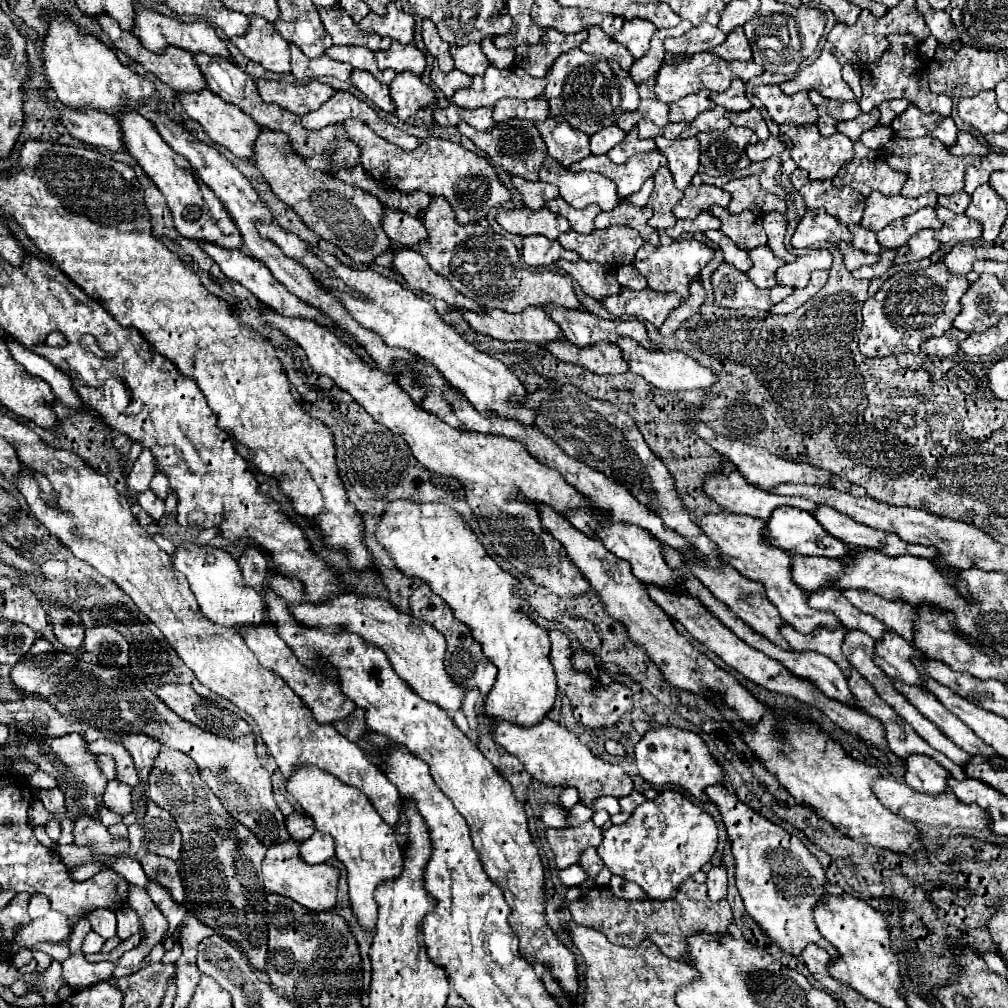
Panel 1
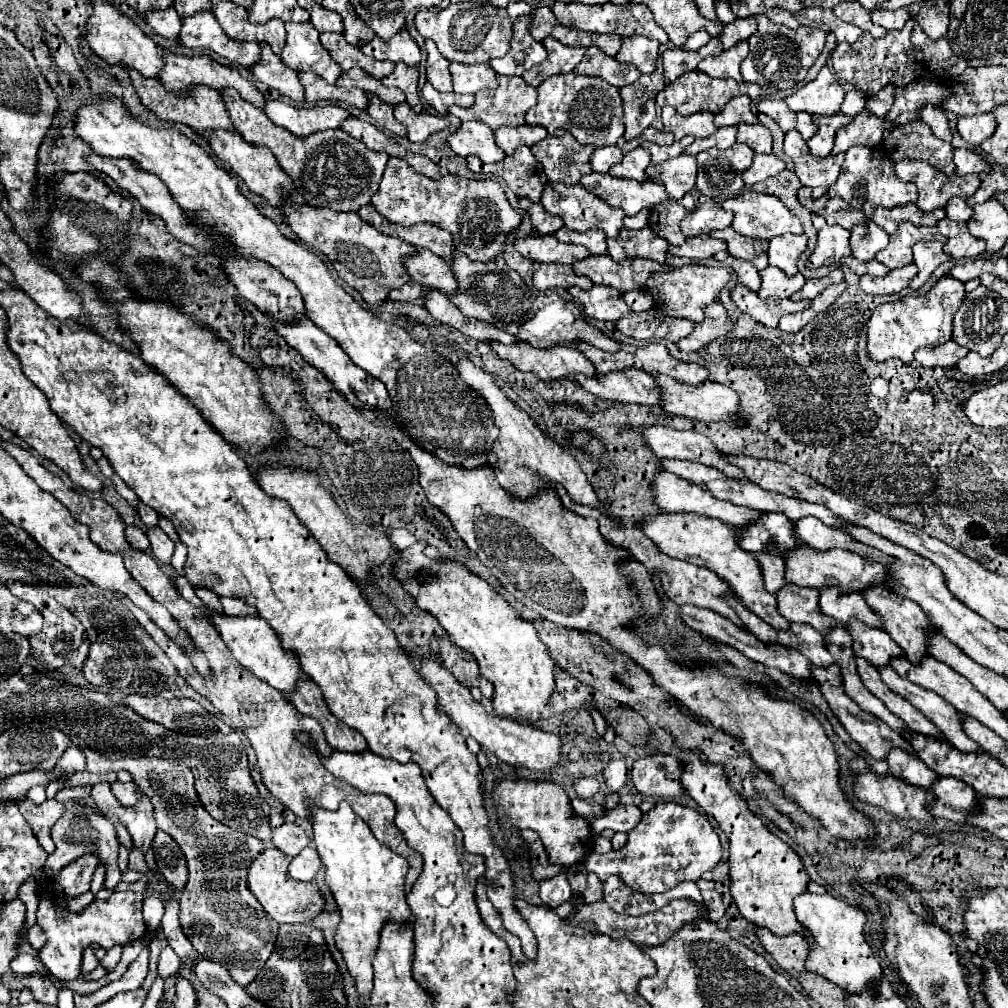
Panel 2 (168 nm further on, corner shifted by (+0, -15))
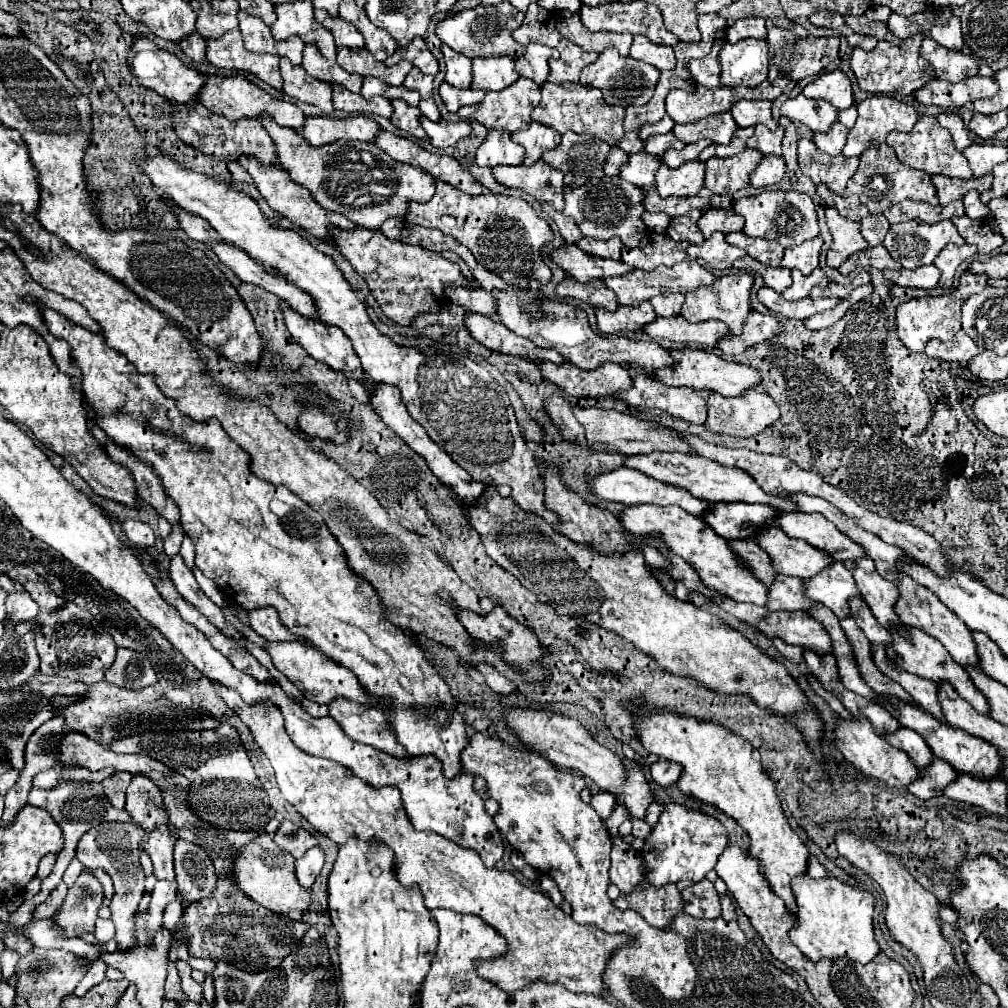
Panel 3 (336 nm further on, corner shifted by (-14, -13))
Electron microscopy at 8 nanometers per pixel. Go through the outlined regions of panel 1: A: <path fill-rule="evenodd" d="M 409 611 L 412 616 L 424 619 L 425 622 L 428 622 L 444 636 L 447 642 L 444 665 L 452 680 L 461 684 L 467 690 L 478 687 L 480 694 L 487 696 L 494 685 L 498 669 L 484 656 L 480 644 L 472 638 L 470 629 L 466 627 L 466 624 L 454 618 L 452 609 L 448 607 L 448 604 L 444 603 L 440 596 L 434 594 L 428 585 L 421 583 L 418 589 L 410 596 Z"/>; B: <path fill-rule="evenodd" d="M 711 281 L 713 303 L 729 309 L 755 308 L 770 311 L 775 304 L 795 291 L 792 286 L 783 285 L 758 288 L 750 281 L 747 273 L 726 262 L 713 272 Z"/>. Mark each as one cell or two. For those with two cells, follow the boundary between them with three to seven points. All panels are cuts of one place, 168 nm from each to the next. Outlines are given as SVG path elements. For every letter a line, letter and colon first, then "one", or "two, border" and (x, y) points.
A: one
B: one

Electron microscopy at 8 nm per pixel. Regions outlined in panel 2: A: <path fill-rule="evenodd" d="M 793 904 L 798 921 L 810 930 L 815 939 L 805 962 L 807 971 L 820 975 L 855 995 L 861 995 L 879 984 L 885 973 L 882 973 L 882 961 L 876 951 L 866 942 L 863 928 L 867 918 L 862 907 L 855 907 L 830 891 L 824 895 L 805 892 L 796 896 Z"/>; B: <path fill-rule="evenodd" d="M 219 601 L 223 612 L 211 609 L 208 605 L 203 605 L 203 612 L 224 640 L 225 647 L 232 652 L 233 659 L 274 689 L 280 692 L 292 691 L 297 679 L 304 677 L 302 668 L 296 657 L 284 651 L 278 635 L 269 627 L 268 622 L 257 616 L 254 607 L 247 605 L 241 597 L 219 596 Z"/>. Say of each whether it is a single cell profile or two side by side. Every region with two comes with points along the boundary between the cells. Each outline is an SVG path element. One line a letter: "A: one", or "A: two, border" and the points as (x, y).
A: one
B: two, border (222, 612), (230, 615), (255, 615)

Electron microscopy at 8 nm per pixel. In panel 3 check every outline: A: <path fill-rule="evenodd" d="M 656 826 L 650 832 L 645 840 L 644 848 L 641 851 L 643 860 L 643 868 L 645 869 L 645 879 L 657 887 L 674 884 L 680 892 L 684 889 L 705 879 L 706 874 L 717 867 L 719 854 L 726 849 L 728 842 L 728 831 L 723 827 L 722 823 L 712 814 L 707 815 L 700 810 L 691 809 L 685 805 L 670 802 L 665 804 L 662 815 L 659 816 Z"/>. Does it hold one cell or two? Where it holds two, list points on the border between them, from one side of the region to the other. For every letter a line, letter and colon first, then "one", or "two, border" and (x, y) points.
A: one

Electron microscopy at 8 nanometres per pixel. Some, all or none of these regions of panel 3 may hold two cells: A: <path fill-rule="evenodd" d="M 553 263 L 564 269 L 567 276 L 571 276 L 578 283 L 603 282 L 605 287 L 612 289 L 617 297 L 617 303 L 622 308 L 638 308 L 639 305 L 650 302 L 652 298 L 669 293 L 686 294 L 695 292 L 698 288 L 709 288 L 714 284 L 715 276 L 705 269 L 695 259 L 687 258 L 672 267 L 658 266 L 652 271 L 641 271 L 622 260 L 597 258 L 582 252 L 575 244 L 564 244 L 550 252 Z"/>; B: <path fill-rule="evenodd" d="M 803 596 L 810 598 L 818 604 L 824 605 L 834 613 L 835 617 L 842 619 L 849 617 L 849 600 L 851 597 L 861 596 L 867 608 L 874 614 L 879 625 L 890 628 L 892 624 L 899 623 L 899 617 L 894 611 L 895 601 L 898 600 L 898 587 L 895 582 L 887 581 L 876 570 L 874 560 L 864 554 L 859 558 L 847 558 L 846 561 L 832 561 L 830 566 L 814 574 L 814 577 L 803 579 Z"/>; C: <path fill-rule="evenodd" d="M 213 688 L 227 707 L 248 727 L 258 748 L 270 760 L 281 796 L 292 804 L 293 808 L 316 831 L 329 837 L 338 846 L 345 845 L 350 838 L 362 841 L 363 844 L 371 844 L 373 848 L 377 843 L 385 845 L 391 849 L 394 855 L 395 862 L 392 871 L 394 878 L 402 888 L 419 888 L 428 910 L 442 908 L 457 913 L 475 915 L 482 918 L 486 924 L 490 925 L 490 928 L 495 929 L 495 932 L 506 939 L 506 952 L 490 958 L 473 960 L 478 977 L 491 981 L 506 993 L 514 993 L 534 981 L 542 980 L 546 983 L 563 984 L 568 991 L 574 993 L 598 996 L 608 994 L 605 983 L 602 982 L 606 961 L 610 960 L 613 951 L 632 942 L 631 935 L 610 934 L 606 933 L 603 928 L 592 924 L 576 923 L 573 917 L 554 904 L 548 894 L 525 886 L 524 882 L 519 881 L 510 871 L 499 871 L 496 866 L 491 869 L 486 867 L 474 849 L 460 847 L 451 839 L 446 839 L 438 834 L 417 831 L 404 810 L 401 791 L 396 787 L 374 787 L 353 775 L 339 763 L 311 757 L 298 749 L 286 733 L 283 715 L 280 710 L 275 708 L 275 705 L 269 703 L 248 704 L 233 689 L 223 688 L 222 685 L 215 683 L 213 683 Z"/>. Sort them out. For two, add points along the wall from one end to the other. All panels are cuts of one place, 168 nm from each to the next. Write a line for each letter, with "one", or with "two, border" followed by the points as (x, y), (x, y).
A: two, border (635, 269), (624, 275), (610, 276), (603, 282)
B: two, border (843, 561), (843, 565), (853, 578), (854, 586), (859, 595)
C: one

